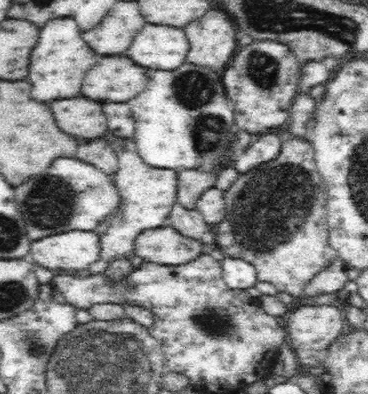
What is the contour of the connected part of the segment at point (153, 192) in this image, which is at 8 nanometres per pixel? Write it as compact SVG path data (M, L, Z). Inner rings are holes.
M116 138L111 144L118 155L119 169L113 177L117 192L119 192L119 205L114 213L107 219L108 226L100 229L100 257L96 263L89 267L89 273L103 274L113 265L115 259L127 257L127 253L134 251L137 237L153 229L163 228L164 221L169 217L172 207L177 204L175 199L177 191L176 172L150 168L141 159L132 140Z

